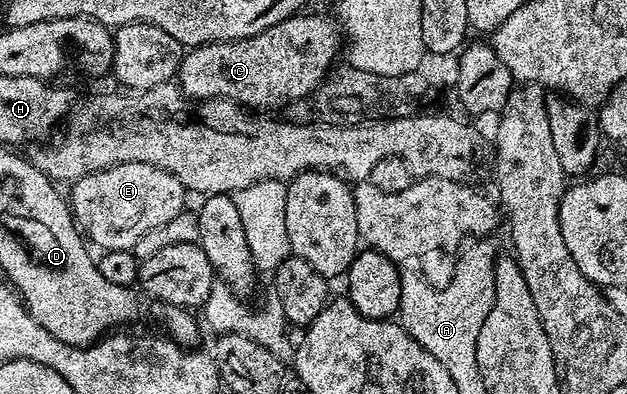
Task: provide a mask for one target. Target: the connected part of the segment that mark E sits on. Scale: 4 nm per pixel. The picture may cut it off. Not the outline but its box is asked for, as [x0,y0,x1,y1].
[69,162,187,251]

